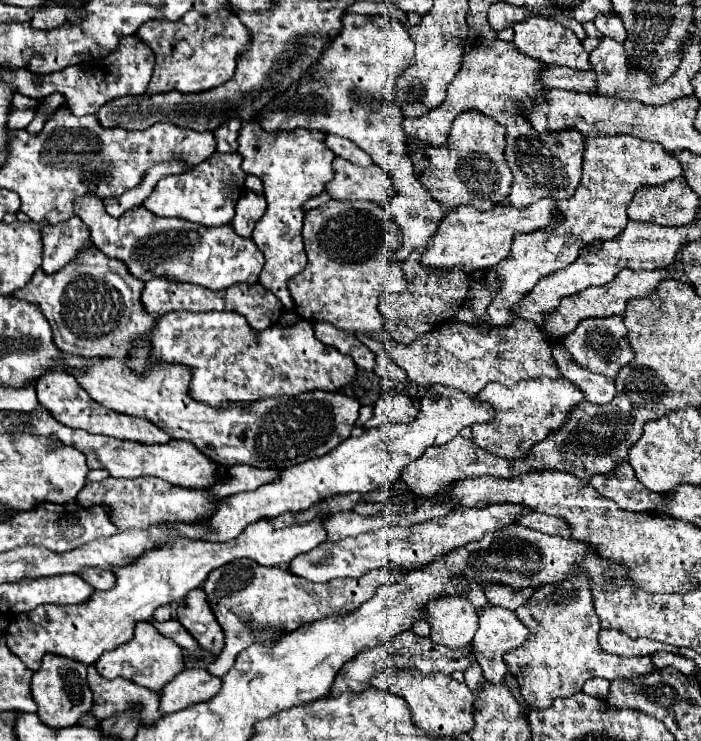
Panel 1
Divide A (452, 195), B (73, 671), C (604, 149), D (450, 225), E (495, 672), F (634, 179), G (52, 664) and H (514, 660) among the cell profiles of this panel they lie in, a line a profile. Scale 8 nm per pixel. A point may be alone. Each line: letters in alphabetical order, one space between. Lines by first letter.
A
B G
C F
D
E
H

